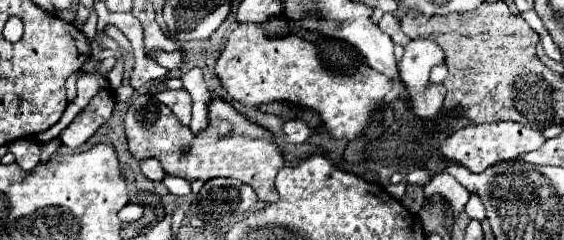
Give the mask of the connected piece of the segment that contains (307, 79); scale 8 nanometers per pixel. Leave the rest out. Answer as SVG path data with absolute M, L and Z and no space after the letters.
M240 23L230 33L222 55L216 61L216 75L226 91L240 103L262 105L288 101L318 111L330 135L338 139L354 139L360 135L368 125L376 103L392 89L392 81L368 65L360 65L354 75L332 73L320 65L310 41L296 35L266 37L256 23Z

